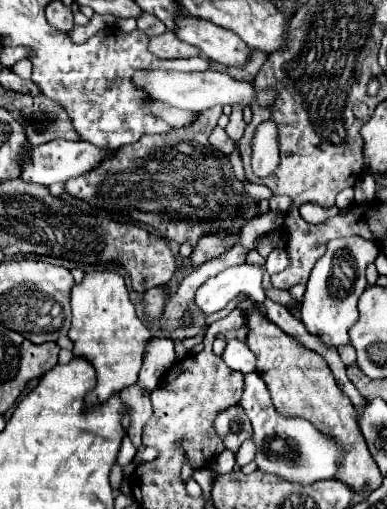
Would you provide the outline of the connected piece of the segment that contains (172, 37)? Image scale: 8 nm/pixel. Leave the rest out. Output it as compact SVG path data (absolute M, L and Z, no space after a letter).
M165 31L163 35L151 37L149 51L161 59L177 59L177 57L197 57L201 51L195 45L189 45L181 39L177 39L175 33Z

